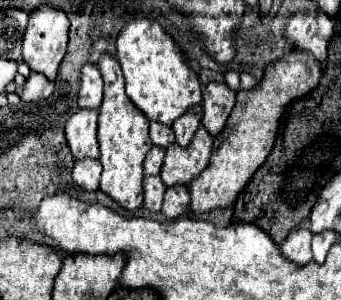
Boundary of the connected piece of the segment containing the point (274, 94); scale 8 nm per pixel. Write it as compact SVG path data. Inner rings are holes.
M291 50L285 58L273 62L265 70L263 80L255 88L237 92L235 108L221 134L215 138L209 166L189 184L191 192L189 208L195 214L203 214L213 208L225 208L235 202L237 194L247 186L257 168L267 160L275 144L285 106L309 94L319 84L319 78L321 78L321 64L315 60L315 56L307 50Z

